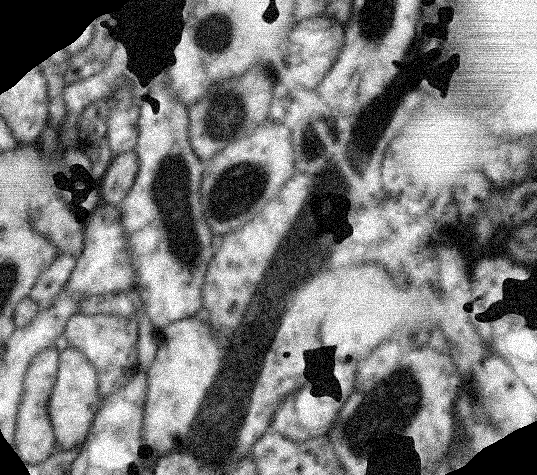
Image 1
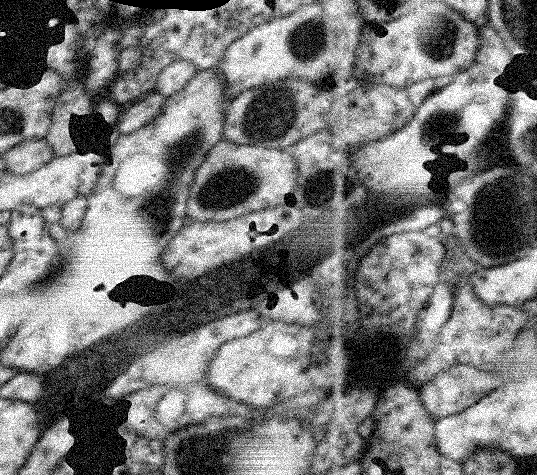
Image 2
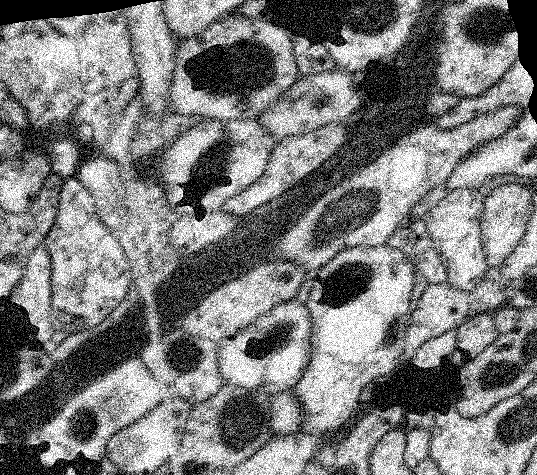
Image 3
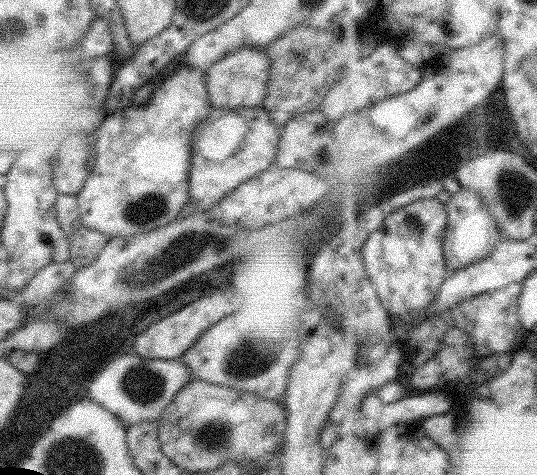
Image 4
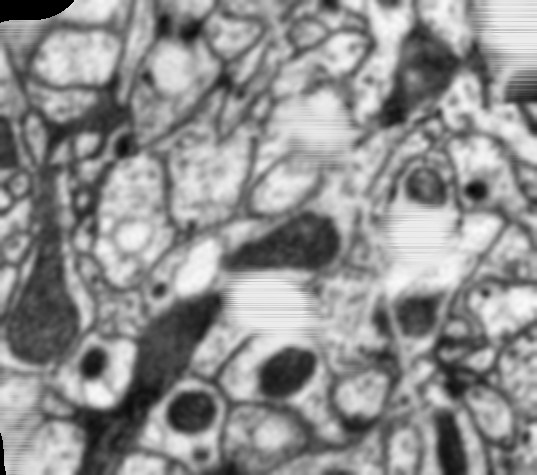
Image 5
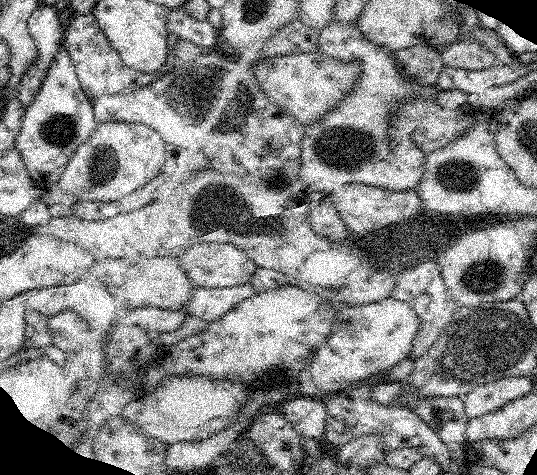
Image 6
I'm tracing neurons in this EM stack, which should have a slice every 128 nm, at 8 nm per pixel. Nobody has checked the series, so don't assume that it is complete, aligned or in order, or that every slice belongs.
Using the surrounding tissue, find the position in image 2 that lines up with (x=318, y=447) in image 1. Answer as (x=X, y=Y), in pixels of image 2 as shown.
(x=160, y=446)

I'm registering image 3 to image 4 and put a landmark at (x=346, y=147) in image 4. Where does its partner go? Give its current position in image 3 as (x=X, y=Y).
(x=164, y=370)

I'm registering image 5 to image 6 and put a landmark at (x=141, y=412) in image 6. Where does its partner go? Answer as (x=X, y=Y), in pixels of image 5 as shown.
(x=197, y=33)

